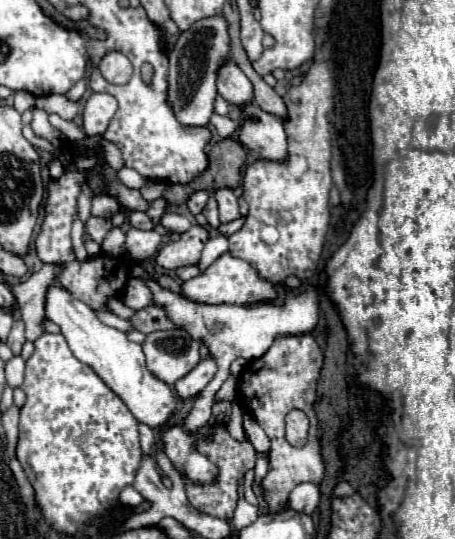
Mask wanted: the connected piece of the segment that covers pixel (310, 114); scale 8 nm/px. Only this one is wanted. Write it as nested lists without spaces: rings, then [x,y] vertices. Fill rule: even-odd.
[[[326,37],[312,57],[312,65],[306,71],[300,85],[290,87],[282,97],[288,107],[288,117],[284,119],[288,135],[288,157],[286,161],[266,161],[258,159],[246,167],[244,173],[244,197],[248,201],[250,213],[240,231],[230,235],[230,253],[238,259],[248,261],[258,269],[260,277],[270,283],[280,283],[288,275],[298,275],[300,279],[310,279],[316,271],[328,223],[328,193],[332,189],[332,123],[330,115],[334,111],[334,73],[330,69],[332,45]],[[264,225],[272,225],[278,231],[278,241],[266,245],[260,237]]]

